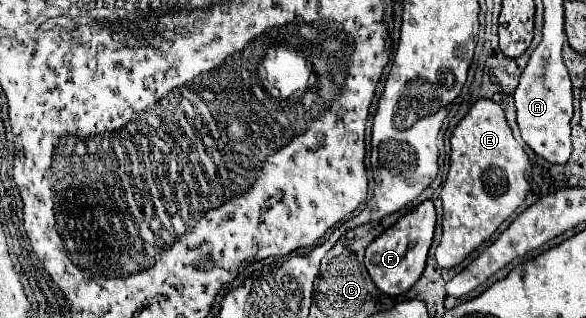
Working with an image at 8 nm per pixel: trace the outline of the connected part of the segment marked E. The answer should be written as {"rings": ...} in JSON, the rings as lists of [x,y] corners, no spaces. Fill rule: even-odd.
{"rings":[[[478,100],[456,124],[450,138],[450,170],[442,196],[442,240],[436,248],[436,262],[442,268],[458,266],[472,250],[486,242],[496,228],[524,202],[530,192],[530,160],[504,118],[500,104]]]}

